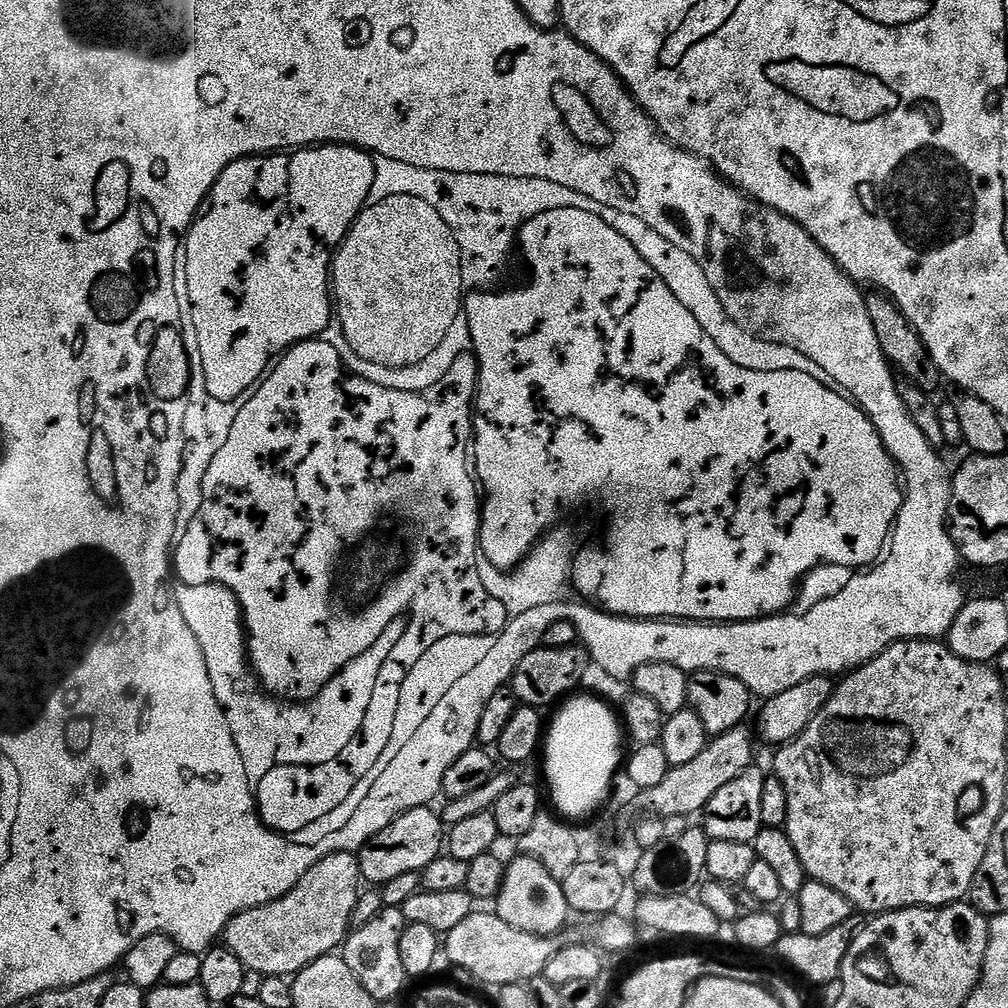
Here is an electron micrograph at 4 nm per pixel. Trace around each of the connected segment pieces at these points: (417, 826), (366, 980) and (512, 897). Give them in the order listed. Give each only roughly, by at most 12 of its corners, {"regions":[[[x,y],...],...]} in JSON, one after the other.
{"regions":[[[431,807],[390,822],[360,849],[360,875],[383,886],[423,872],[446,844]],[[384,907],[342,945],[366,994],[394,999],[406,983],[403,908]],[[533,857],[508,860],[495,915],[535,936],[563,933],[564,885]]]}

